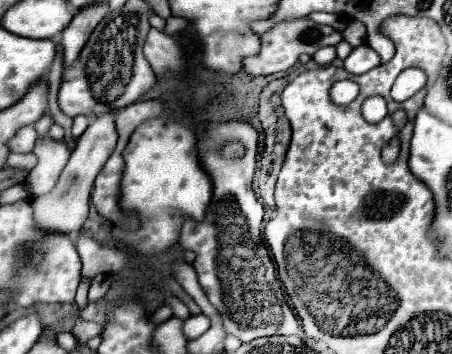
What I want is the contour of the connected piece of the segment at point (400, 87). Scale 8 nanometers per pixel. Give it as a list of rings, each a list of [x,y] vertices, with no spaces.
[[[406,69],[398,75],[394,87],[392,87],[392,97],[396,101],[406,101],[414,93],[418,93],[422,87],[426,87],[428,75],[422,69]]]

